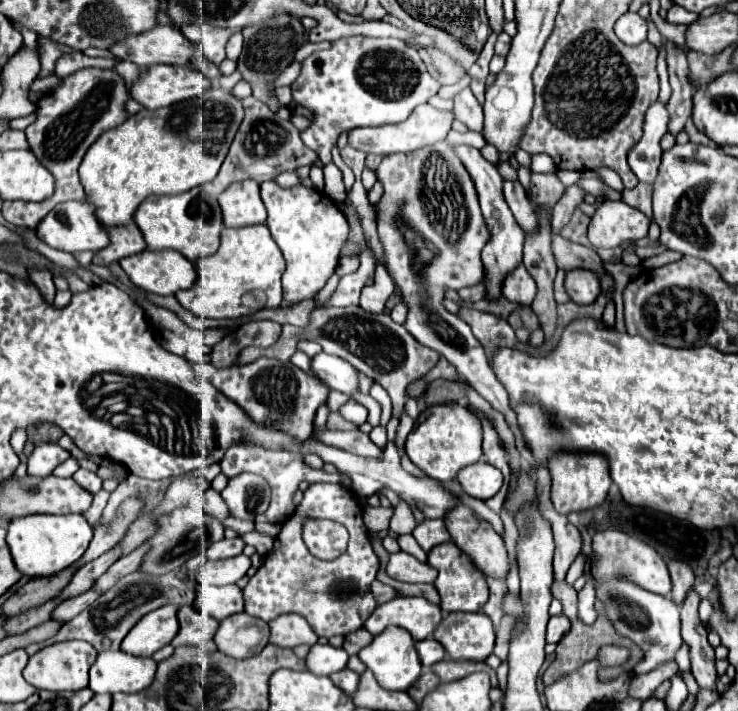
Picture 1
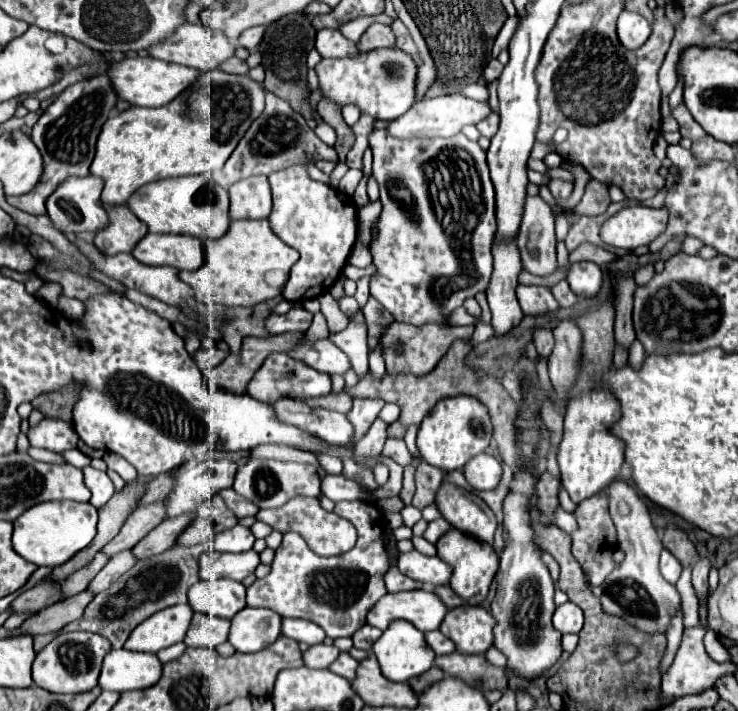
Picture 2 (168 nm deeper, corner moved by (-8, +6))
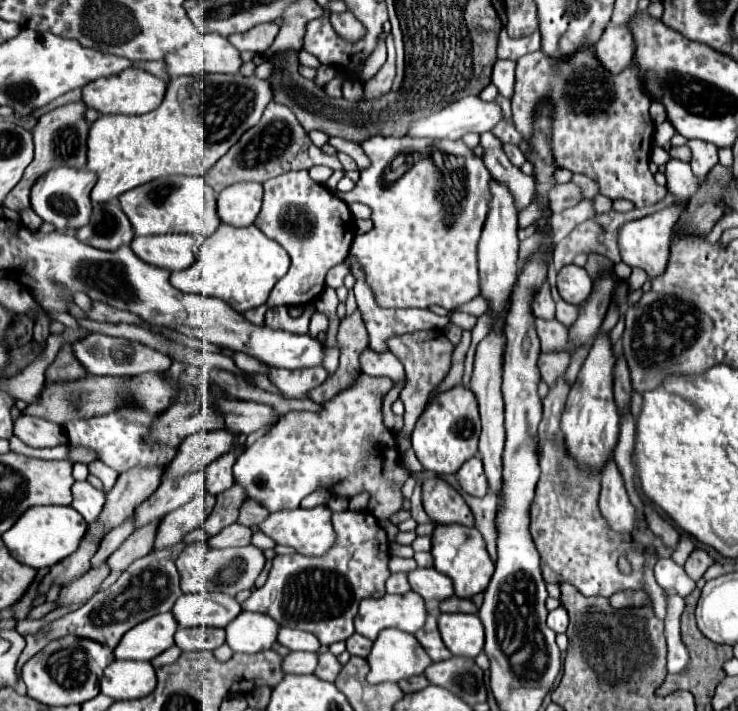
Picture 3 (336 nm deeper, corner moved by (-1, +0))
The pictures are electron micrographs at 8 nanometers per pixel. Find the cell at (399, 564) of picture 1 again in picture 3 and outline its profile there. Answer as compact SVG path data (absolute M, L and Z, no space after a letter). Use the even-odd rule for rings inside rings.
M436 568L410 570L408 582L410 582L412 590L418 592L426 602L440 602L454 594L450 578L442 572L438 572Z

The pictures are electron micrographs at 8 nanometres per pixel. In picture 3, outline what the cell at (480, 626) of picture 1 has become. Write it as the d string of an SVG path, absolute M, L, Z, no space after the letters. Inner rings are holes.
M440 614L438 630L454 656L476 658L484 648L484 626L476 614Z

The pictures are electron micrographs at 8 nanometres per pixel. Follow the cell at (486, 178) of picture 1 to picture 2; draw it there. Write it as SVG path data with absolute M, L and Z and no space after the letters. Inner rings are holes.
M513 242L495 244L493 258L495 258L495 270L493 270L493 278L485 294L491 306L491 314L493 314L491 326L495 330L495 336L503 336L511 328L519 326L519 322L523 320L523 312L515 296L517 274L521 272L521 258Z

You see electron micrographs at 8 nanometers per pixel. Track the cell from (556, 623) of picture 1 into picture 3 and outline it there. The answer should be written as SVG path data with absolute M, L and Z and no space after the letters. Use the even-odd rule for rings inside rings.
M560 606L560 608L556 608L556 610L552 610L548 614L548 628L552 628L556 634L566 632L566 628L568 628L568 612L566 612L564 606Z

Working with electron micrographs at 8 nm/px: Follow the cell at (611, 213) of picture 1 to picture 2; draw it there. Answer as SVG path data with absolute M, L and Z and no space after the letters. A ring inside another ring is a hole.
M627 206L603 224L601 238L603 242L625 250L649 246L665 230L667 218L669 212L665 212L665 208Z

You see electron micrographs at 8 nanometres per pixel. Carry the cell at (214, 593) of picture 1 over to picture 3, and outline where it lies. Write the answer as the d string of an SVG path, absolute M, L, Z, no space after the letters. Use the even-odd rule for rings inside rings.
M224 592L206 594L182 594L174 604L172 614L178 616L180 628L214 626L224 628L242 612L234 596Z

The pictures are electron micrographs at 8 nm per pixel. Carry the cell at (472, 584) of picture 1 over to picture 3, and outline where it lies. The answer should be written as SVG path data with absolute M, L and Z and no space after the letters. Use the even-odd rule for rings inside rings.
M438 524L432 532L432 556L434 556L434 568L452 578L454 594L458 598L472 598L474 594L484 592L494 574L494 562L488 556L482 534L476 528Z

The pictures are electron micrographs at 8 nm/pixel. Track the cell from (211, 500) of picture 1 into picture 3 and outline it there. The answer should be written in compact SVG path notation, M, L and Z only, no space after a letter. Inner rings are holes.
M246 500L246 502L240 506L238 524L242 524L242 526L256 526L258 522L266 520L268 514L270 514L270 512L268 512L264 506L260 506L258 502L254 502L254 500Z

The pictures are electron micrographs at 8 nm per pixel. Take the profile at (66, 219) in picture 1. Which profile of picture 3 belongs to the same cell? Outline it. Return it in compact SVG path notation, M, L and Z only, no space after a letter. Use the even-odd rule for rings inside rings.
M86 168L82 170L50 170L46 172L46 178L40 178L34 184L34 190L30 194L32 210L48 224L52 224L56 230L78 230L90 222L92 204L90 204L90 190L94 186L94 174L90 174Z

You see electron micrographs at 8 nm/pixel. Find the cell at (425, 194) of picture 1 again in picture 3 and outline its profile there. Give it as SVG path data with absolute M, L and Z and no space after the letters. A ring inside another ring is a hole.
M372 136L366 142L360 144L362 150L366 152L366 156L370 158L370 166L364 168L360 172L360 180L356 184L356 188L352 192L339 192L334 190L334 194L344 200L346 204L352 202L362 202L366 206L372 208L372 222L374 228L364 234L364 236L356 236L352 242L352 250L350 254L354 254L354 258L360 262L362 266L362 274L366 284L372 288L374 300L380 308L428 308L432 304L438 304L446 310L456 310L458 306L470 302L472 298L476 298L480 294L480 274L478 274L478 260L476 260L476 246L478 246L478 238L480 238L480 230L484 226L486 214L488 214L488 202L490 202L490 172L486 170L484 162L474 156L474 152L462 142L462 140L430 140L430 138L384 138L384 136Z

